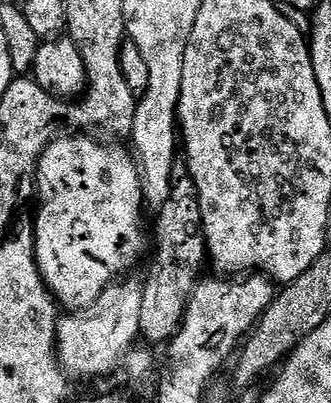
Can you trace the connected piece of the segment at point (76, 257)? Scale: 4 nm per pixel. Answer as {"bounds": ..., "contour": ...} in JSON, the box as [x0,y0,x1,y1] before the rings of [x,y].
{"bounds":[33,135,143,311],"contour":[[[60,135],[47,146],[46,151],[39,160],[38,180],[41,182],[41,197],[43,193],[43,206],[37,209],[33,220],[35,223],[35,261],[39,264],[39,274],[47,284],[47,290],[64,310],[82,311],[94,305],[96,299],[102,295],[104,288],[116,280],[119,272],[127,273],[139,261],[143,253],[143,180],[139,177],[139,166],[130,148],[122,149],[122,144],[108,143],[103,139],[96,139],[91,135]]]}

